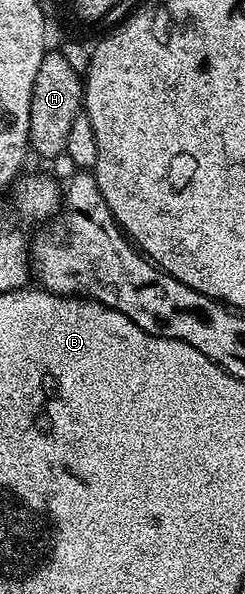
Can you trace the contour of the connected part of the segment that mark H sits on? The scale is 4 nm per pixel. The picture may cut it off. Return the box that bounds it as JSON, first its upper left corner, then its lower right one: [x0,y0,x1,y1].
[30,49,84,158]

